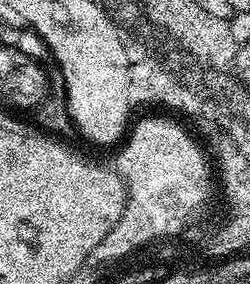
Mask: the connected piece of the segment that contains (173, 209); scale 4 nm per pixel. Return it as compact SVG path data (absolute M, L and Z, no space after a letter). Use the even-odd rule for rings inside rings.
M147 116L132 125L125 146L117 156L116 167L124 185L131 191L127 208L127 222L121 222L115 232L95 250L93 261L115 258L135 248L137 244L161 232L177 230L203 200L207 190L207 170L201 158L196 137L190 134L174 117Z

